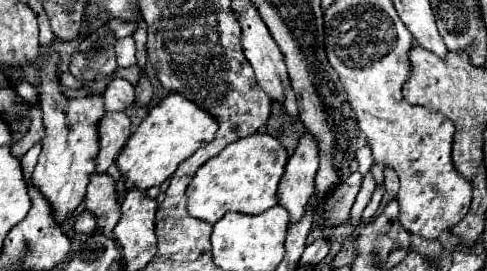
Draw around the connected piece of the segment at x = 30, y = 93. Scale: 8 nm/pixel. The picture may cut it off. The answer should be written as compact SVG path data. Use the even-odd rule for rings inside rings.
M18 81L16 83L16 93L26 101L26 103L36 103L38 101L38 89L34 85L30 85L28 81Z

